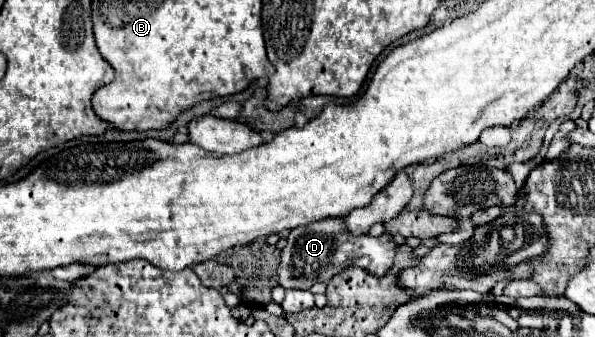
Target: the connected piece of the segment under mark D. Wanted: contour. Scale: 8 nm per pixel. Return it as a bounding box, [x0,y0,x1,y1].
[278,217,396,289]

